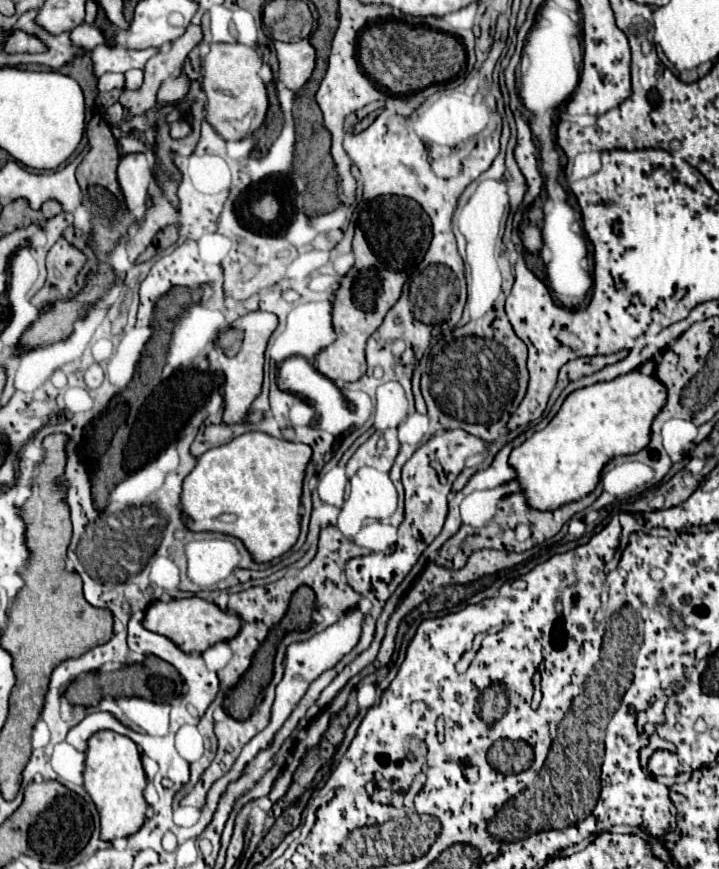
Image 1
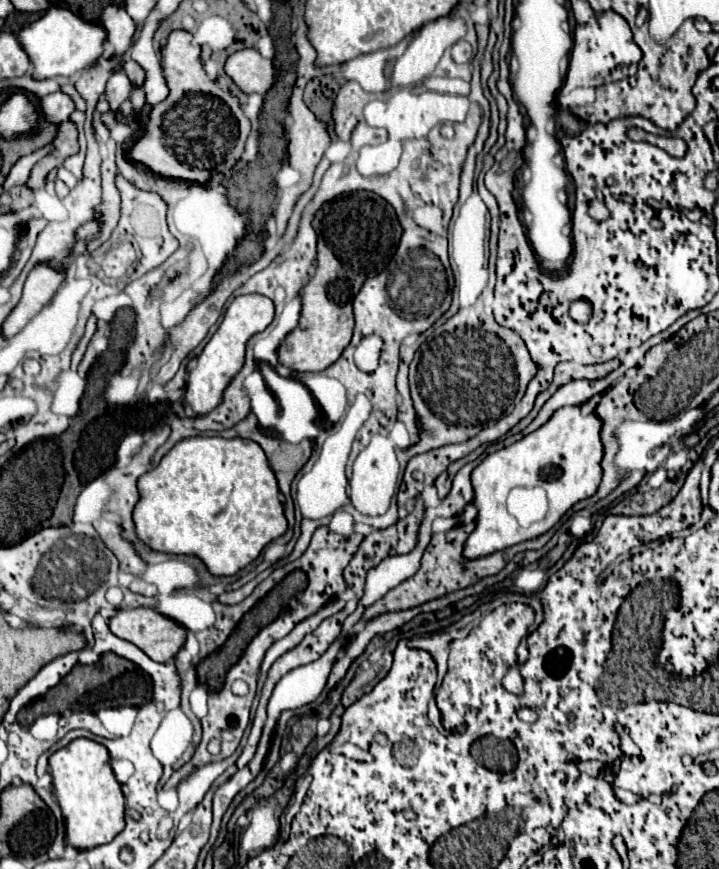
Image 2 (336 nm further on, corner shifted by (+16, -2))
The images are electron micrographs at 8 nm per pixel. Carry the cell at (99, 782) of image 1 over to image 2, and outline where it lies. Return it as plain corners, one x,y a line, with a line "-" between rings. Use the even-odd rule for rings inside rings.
76,738
50,756
54,794
66,820
66,842
80,850
110,842
124,828
124,794
116,780
108,750
88,738

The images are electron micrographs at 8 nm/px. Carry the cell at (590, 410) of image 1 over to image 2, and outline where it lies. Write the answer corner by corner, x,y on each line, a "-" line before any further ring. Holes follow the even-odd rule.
564,406
536,432
486,456
472,472
474,506
478,508
478,516
476,530
466,540
464,556
480,558
524,540
532,540
550,530
578,500
590,498
602,478
600,460
604,456
604,446
600,440
600,428
602,420
594,412
584,416
580,406
-
514,486
542,486
546,490
550,510
544,520
530,528
522,528
516,522
516,518
506,510
506,496

